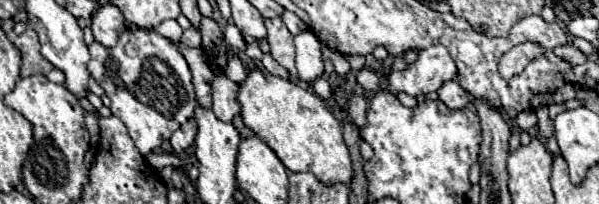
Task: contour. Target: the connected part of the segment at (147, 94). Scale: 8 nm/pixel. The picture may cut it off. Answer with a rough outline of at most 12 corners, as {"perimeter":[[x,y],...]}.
{"perimeter":[[127,28],[89,72],[143,156],[193,116],[179,44]]}

